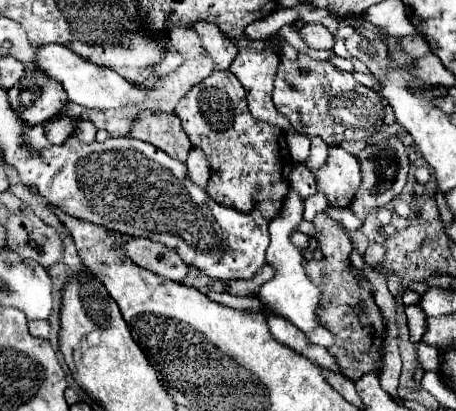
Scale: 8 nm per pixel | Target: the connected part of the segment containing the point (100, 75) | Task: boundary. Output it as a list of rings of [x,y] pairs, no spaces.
[[[40,45],[36,49],[34,61],[32,61],[32,69],[46,73],[46,77],[58,81],[66,95],[68,101],[78,103],[86,109],[118,109],[124,105],[138,105],[146,99],[144,89],[130,85],[124,77],[120,77],[116,71],[96,65],[92,61],[82,59],[80,55],[76,55],[72,49],[64,47],[64,45]]]

